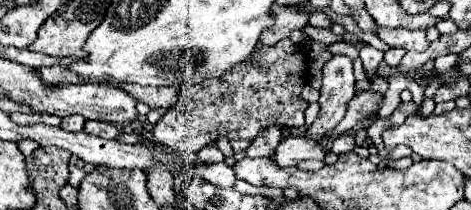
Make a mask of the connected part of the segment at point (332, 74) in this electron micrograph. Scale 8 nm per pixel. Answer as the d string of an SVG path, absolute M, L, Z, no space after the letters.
M333 54L331 60L323 66L323 86L321 86L321 112L317 120L309 126L309 138L323 138L325 132L337 126L347 110L347 102L355 94L353 78L353 60L345 54Z

